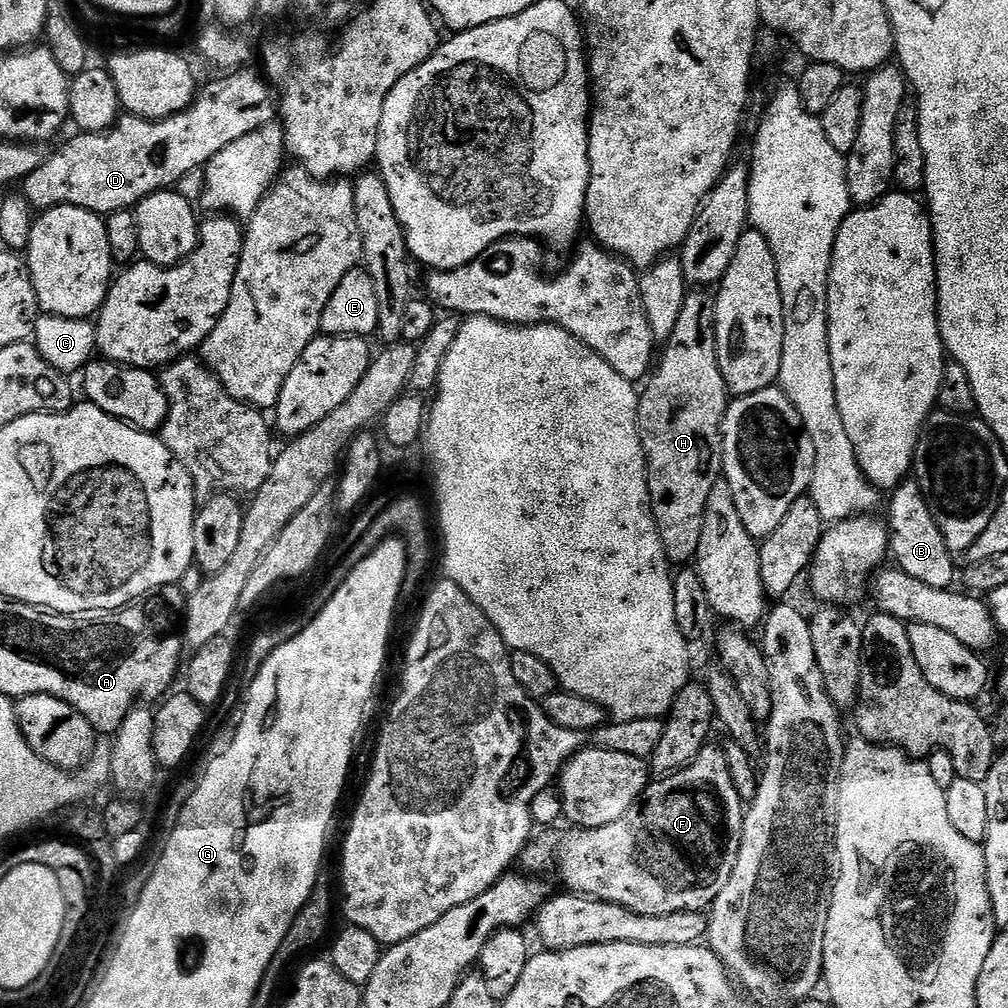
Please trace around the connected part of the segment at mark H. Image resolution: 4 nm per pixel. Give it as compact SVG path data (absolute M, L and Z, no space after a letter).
M708 290L689 291L686 302L682 306L682 314L674 326L674 334L663 341L662 348L664 353L659 353L658 363L654 371L647 377L646 383L640 392L640 405L638 406L638 422L640 428L640 441L644 447L644 457L648 463L648 493L652 503L652 517L656 520L656 529L660 535L660 541L664 547L664 553L669 561L676 566L684 566L689 562L695 561L696 551L698 550L698 538L702 538L702 518L706 518L706 498L710 498L710 490L714 490L716 481L722 476L722 453L724 442L720 435L720 427L724 425L724 415L730 403L730 393L726 382L722 378L722 370L718 370L718 350L716 349L716 298Z

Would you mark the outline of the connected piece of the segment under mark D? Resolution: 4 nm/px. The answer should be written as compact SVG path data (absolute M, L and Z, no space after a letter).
M232 70L224 76L221 80L212 80L208 85L199 89L198 95L192 101L192 105L186 110L182 110L173 116L167 116L165 120L143 120L141 116L134 116L131 114L121 115L120 119L108 129L107 132L80 132L72 136L60 149L57 150L53 156L49 155L43 162L42 166L38 166L38 170L34 170L34 174L30 174L22 181L22 195L32 203L33 209L47 210L50 208L57 208L58 206L66 206L73 204L82 210L90 210L95 212L101 218L107 218L113 212L126 212L135 209L140 201L145 200L150 194L155 192L163 192L165 190L172 190L177 187L176 183L179 180L187 178L191 172L199 173L205 164L208 164L213 158L214 154L218 154L222 150L226 150L226 146L230 146L230 142L238 142L238 138L246 138L246 134L254 134L254 130L258 130L262 126L273 123L278 116L278 100L274 95L273 89L270 87L269 81L265 79L259 71L244 72L248 70Z

